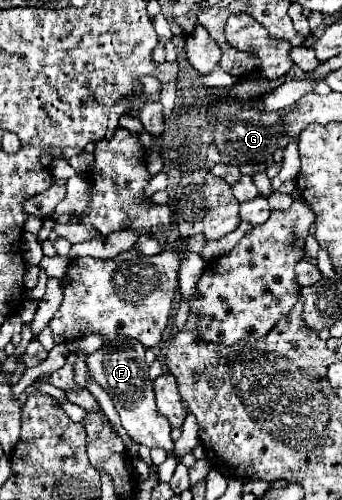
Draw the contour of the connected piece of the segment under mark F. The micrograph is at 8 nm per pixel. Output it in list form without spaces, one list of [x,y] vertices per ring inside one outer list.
[[[117,335],[117,339],[109,343],[109,349],[101,347],[99,351],[89,353],[85,357],[85,363],[87,363],[91,377],[113,399],[113,405],[121,417],[121,425],[127,431],[127,435],[135,443],[143,443],[149,449],[151,447],[163,447],[167,453],[173,453],[173,441],[169,437],[169,433],[171,433],[169,421],[157,411],[153,385],[147,379],[149,377],[149,365],[145,363],[145,347],[135,339]]]

